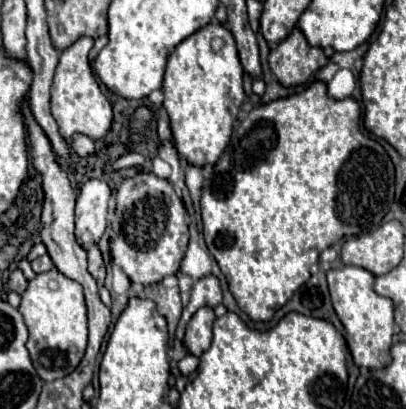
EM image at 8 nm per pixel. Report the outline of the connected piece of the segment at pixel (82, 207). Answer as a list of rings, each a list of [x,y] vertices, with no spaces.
[[[88,180],[80,188],[76,198],[76,238],[86,250],[104,234],[110,196],[112,190],[104,180]]]

